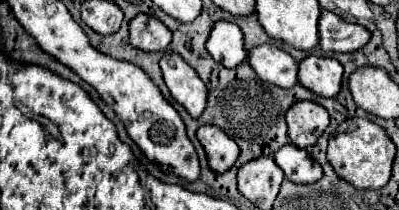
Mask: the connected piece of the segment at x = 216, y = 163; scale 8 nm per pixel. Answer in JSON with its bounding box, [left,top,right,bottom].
[197,125,239,173]

